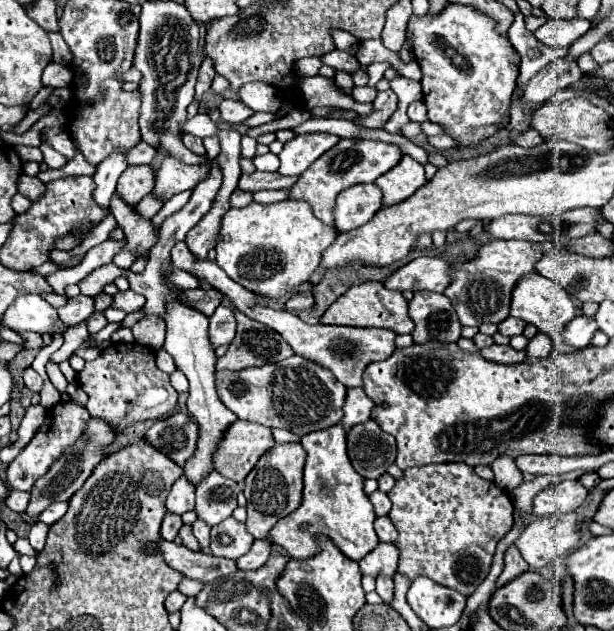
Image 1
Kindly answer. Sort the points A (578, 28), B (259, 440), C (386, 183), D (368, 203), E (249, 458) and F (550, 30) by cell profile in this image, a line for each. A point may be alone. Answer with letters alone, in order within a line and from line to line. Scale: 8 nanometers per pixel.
A F
B E
C
D

